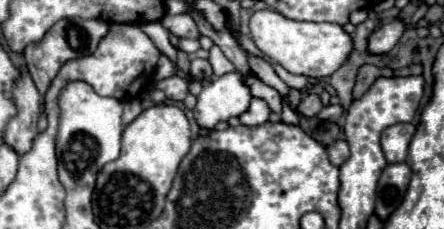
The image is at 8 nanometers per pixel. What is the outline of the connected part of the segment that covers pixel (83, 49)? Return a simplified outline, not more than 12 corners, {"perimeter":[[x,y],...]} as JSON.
{"perimeter":[[58,21],[24,61],[42,95],[60,67],[92,55],[108,23]]}

